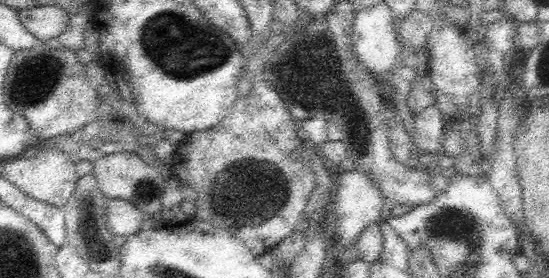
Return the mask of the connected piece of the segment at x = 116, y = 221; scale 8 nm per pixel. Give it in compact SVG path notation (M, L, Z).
M106 199L106 226L114 235L131 236L145 219L140 208L123 199Z

